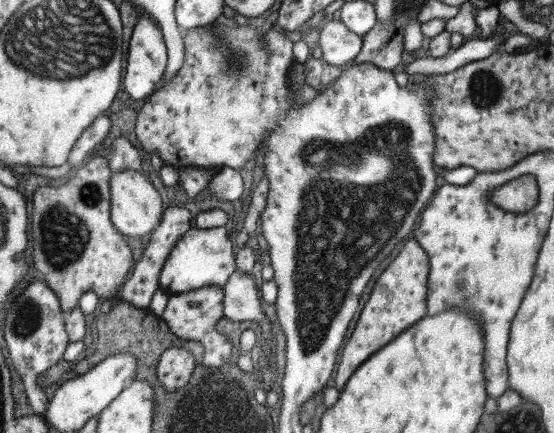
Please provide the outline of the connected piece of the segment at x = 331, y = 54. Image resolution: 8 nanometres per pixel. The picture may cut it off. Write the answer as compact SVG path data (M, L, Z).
M331 20L320 30L318 45L327 63L341 66L359 55L363 47L362 37L350 31L341 21Z

